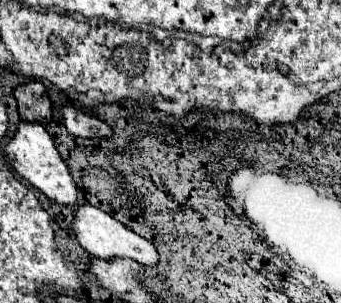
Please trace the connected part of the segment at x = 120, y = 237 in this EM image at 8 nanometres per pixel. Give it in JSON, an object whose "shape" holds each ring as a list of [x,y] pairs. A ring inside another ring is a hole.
{"shape":[[[79,206],[73,214],[73,232],[77,236],[77,242],[85,248],[85,252],[89,252],[91,256],[99,256],[99,258],[113,258],[113,256],[121,256],[121,258],[131,258],[137,260],[139,264],[145,266],[155,266],[159,262],[157,258],[157,248],[141,238],[139,234],[135,234],[133,230],[129,230],[127,226],[123,226],[121,222],[117,222],[111,214],[95,208],[95,206]]]}

